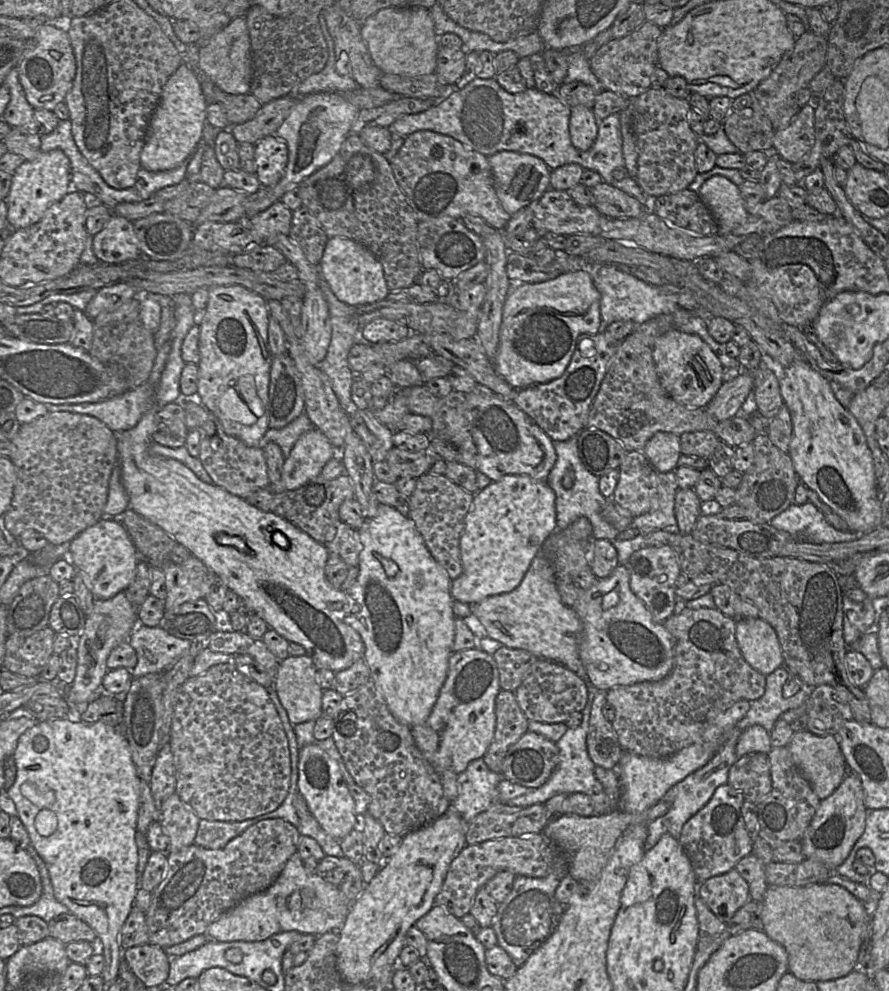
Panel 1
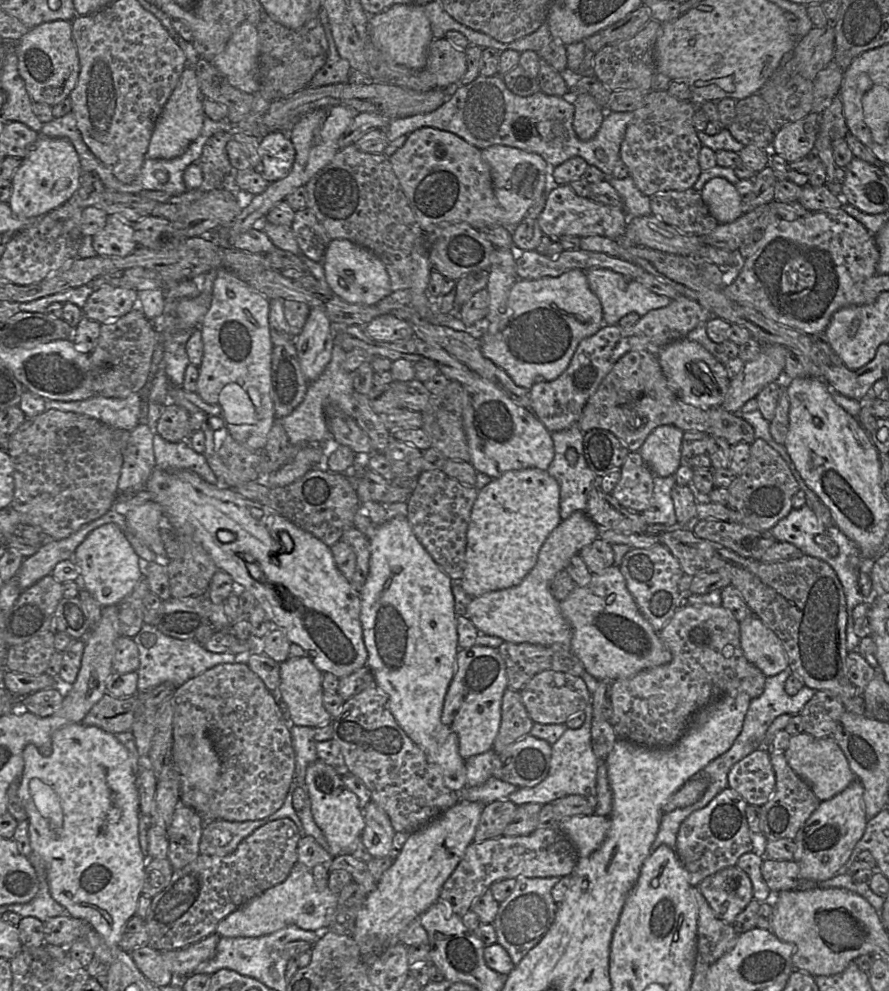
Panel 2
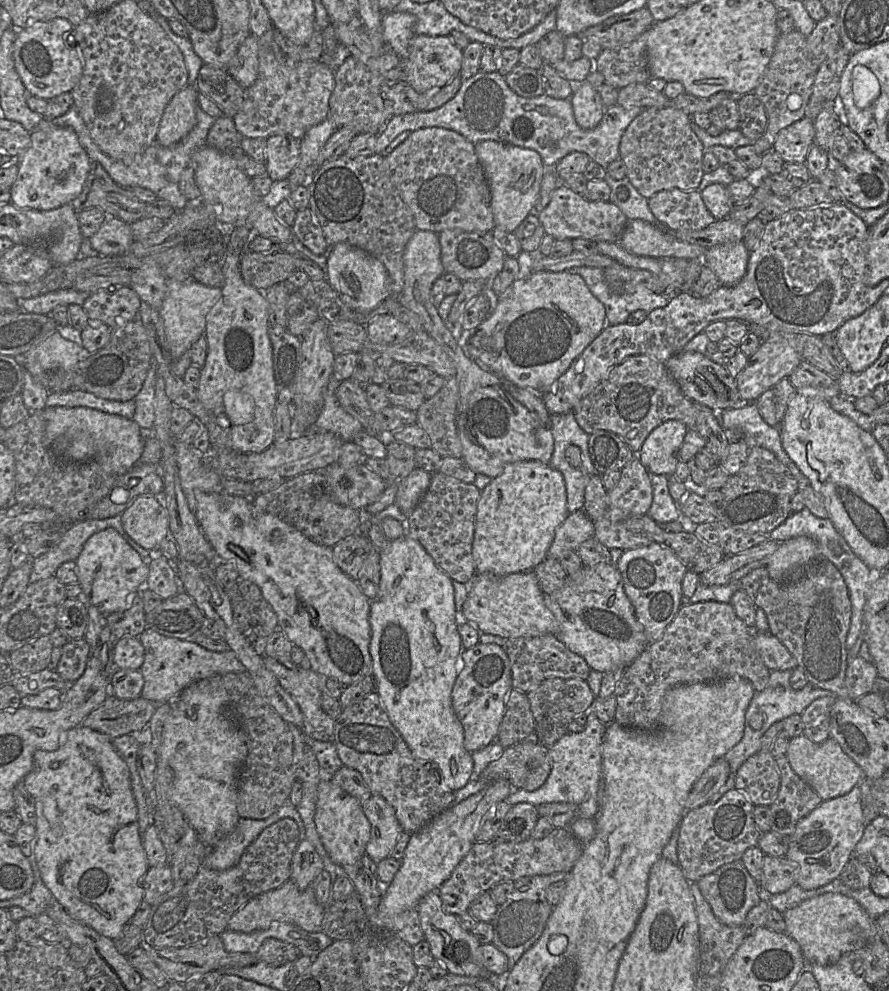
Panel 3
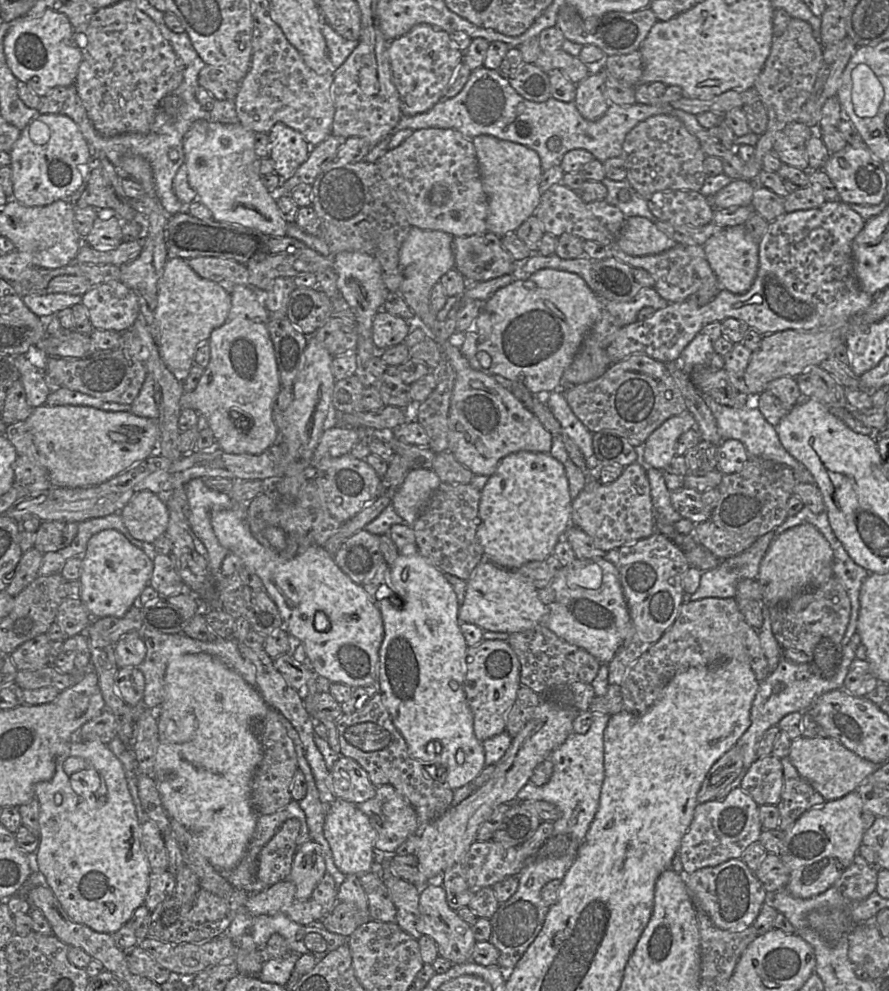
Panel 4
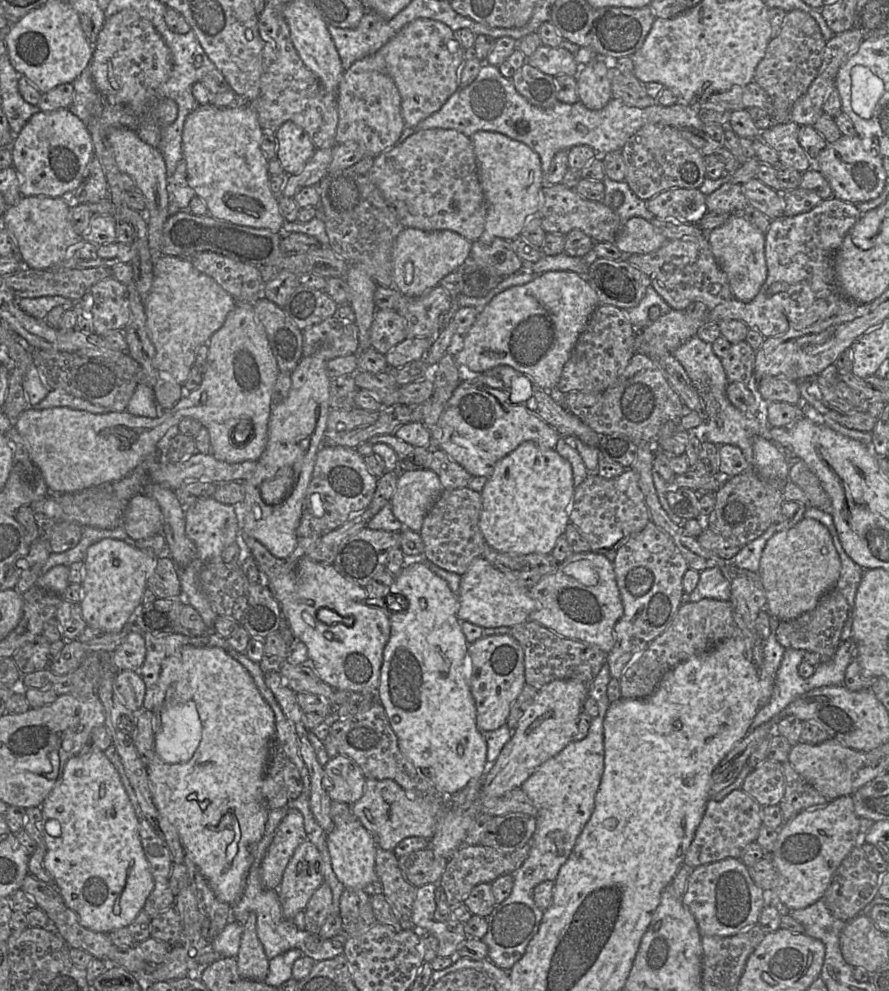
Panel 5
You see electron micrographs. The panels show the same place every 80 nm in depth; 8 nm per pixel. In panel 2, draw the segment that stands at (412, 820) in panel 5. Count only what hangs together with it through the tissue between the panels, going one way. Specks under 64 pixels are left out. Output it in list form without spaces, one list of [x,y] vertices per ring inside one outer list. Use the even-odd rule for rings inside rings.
[[[373,801],[363,808],[365,828],[361,841],[373,858],[388,857],[395,835],[391,822],[385,812]]]

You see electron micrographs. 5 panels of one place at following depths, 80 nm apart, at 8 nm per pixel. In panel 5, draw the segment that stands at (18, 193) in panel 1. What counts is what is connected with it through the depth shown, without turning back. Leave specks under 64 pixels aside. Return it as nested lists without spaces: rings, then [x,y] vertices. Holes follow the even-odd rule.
[[[68,108],[52,111],[39,111],[25,123],[11,144],[12,167],[20,176],[19,190],[22,196],[45,195],[59,197],[65,192],[75,190],[91,156],[94,154],[91,136],[85,124]]]

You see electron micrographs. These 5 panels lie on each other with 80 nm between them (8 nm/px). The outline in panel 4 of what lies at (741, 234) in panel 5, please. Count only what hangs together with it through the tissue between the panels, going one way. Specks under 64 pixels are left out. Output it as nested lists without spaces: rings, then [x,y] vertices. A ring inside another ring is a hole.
[[[743,225],[723,228],[711,236],[703,247],[706,259],[722,289],[733,294],[744,294],[751,288],[758,271],[759,245]]]

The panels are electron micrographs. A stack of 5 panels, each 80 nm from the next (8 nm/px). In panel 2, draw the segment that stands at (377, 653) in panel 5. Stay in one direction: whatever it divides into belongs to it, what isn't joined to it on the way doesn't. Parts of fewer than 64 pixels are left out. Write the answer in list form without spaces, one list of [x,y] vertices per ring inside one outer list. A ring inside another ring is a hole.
[[[155,469],[144,490],[149,495],[149,500],[161,507],[165,525],[174,534],[190,536],[200,543],[216,567],[230,574],[239,590],[247,590],[256,598],[274,627],[280,629],[290,643],[301,646],[318,670],[342,678],[367,665],[368,654],[360,621],[360,593],[338,570],[331,548],[321,540],[268,506],[244,498],[233,488],[210,484],[189,470],[167,472]],[[220,531],[234,533],[235,540],[229,543],[220,542]],[[281,532],[286,532],[292,539],[293,548],[290,551],[286,551],[281,545]]]

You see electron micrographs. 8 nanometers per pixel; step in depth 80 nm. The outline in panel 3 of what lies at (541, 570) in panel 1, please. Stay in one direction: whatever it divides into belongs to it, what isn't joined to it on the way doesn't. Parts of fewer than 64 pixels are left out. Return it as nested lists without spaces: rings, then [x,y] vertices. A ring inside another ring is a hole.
[[[584,509],[570,513],[557,528],[547,557],[560,559],[569,551],[577,551],[583,542],[594,536],[594,522]],[[534,571],[512,573],[497,576],[491,573],[475,573],[468,583],[468,596],[463,604],[461,620],[472,624],[479,632],[501,636],[505,639],[519,637],[536,637],[543,634],[557,635],[557,621],[548,609]]]

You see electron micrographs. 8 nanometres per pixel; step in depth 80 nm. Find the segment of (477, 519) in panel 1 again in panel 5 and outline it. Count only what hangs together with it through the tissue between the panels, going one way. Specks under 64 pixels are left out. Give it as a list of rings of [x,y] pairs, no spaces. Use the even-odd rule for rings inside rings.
[[[526,441],[496,463],[493,473],[480,493],[479,529],[485,543],[502,553],[550,554],[570,523],[569,510],[575,493],[572,466],[554,449],[543,448],[532,441]]]

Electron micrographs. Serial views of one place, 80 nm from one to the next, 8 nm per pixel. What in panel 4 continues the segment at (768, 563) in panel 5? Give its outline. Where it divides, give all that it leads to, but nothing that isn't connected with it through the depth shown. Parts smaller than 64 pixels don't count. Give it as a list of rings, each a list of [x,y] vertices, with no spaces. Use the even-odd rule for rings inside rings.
[[[804,523],[787,529],[771,541],[758,572],[763,606],[782,604],[803,591],[827,582],[833,574],[833,551],[823,534],[812,524]]]

